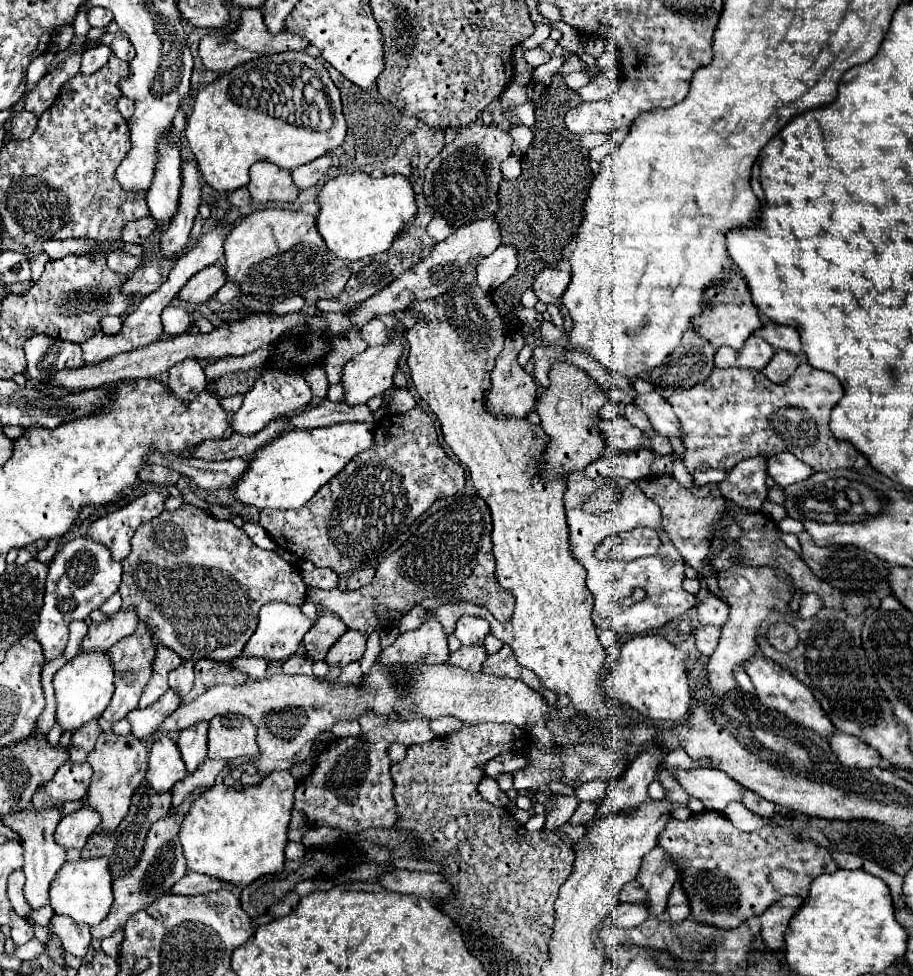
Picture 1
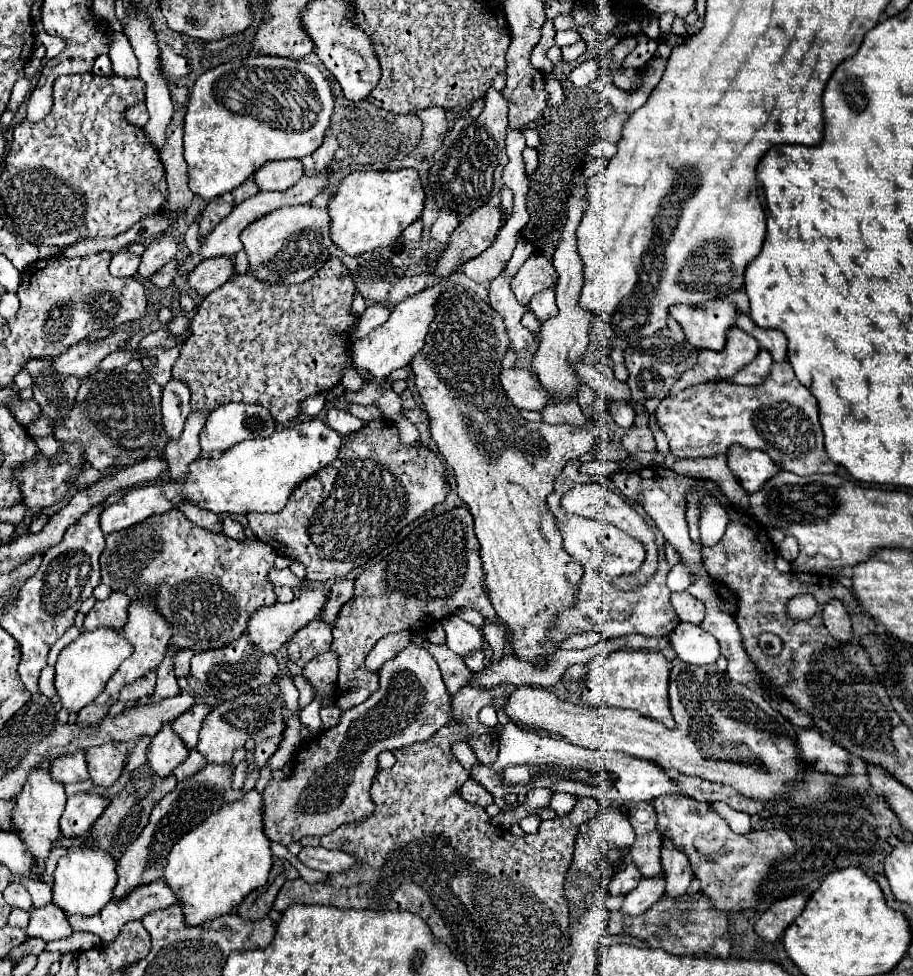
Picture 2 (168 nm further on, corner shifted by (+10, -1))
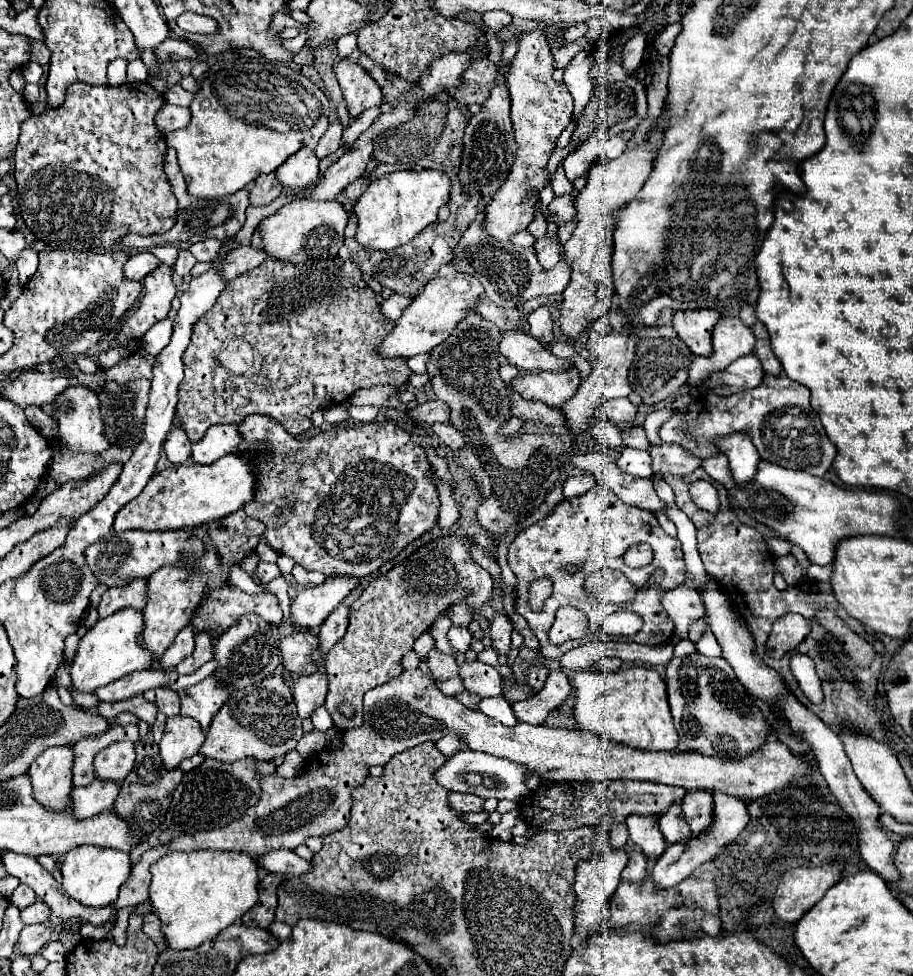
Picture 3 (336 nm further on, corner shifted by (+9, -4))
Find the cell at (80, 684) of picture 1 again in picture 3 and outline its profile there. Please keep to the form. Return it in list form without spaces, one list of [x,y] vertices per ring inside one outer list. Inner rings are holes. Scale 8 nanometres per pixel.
[[[125,609],[111,617],[99,619],[97,625],[91,627],[77,645],[77,653],[75,653],[71,671],[69,671],[71,691],[93,693],[95,689],[105,687],[105,685],[129,675],[131,671],[157,667],[151,653],[147,653],[147,649],[143,649],[143,645],[141,645],[141,631],[143,631],[141,611]]]

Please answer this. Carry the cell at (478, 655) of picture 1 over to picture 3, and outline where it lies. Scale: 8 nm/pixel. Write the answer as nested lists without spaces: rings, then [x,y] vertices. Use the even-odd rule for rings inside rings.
[[[431,649],[427,657],[429,657],[427,663],[429,663],[431,675],[435,681],[447,681],[447,679],[459,675],[459,665],[453,655],[445,655],[437,649]]]

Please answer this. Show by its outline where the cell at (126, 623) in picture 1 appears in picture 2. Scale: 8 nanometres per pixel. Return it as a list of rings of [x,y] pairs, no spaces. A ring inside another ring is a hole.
[[[112,592],[106,600],[96,602],[92,610],[84,618],[84,630],[96,630],[100,626],[108,628],[122,628],[128,618],[128,606],[130,606],[130,596],[122,592]]]

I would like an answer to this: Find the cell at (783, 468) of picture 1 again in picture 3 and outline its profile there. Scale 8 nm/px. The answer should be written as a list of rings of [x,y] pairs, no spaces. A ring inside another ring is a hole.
[[[733,433],[731,437],[725,437],[719,441],[719,449],[727,455],[729,467],[733,473],[733,481],[737,485],[751,483],[759,469],[759,453],[755,445],[751,445],[749,437],[743,437],[743,433]]]

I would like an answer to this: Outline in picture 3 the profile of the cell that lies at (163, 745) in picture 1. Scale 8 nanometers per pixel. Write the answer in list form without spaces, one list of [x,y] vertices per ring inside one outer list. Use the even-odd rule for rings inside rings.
[[[169,717],[165,725],[163,739],[159,743],[159,755],[163,761],[163,767],[175,769],[183,759],[193,757],[199,747],[203,745],[205,735],[199,729],[197,721],[191,721],[189,717]]]

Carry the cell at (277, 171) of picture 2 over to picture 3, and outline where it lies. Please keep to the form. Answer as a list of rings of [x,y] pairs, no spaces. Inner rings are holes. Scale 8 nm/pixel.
[[[299,149],[275,171],[275,177],[287,189],[307,187],[319,179],[319,159],[311,149]]]

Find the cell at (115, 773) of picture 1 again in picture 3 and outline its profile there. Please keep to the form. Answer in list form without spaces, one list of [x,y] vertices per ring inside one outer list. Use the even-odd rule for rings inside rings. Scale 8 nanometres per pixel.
[[[117,741],[107,745],[95,757],[95,775],[103,781],[123,781],[135,765],[133,741]]]

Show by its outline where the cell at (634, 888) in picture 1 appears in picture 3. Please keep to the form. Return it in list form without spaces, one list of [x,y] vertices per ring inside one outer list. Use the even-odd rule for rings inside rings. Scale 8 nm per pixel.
[[[635,849],[631,853],[631,859],[629,859],[627,867],[621,873],[621,879],[625,879],[625,881],[641,881],[641,879],[647,879],[647,875],[649,875],[647,859],[643,857],[643,853],[639,849]]]

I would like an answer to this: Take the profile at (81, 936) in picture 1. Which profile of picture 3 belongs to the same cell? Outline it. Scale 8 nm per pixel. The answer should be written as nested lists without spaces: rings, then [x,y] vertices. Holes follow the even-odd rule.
[[[35,901],[27,909],[21,911],[21,919],[25,925],[35,925],[35,923],[49,923],[51,919],[51,909],[43,901]]]

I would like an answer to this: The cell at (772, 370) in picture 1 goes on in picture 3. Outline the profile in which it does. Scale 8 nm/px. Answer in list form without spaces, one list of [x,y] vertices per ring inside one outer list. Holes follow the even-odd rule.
[[[745,355],[733,361],[723,373],[715,373],[715,377],[709,379],[709,385],[713,385],[719,395],[743,393],[757,387],[763,381],[763,375],[765,371],[757,355]]]

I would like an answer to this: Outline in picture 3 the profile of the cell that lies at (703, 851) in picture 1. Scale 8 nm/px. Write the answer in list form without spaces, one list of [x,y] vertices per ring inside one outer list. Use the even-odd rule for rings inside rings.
[[[687,791],[685,801],[681,803],[683,817],[691,827],[693,837],[707,833],[713,825],[713,795],[707,791]]]

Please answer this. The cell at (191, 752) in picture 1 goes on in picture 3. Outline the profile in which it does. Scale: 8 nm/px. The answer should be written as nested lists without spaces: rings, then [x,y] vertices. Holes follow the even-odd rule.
[[[213,675],[203,679],[201,683],[179,691],[179,699],[181,699],[181,717],[191,717],[195,719],[201,729],[205,731],[213,719],[213,715],[221,709],[221,705],[227,699],[227,689],[223,689],[221,685],[215,685]]]

